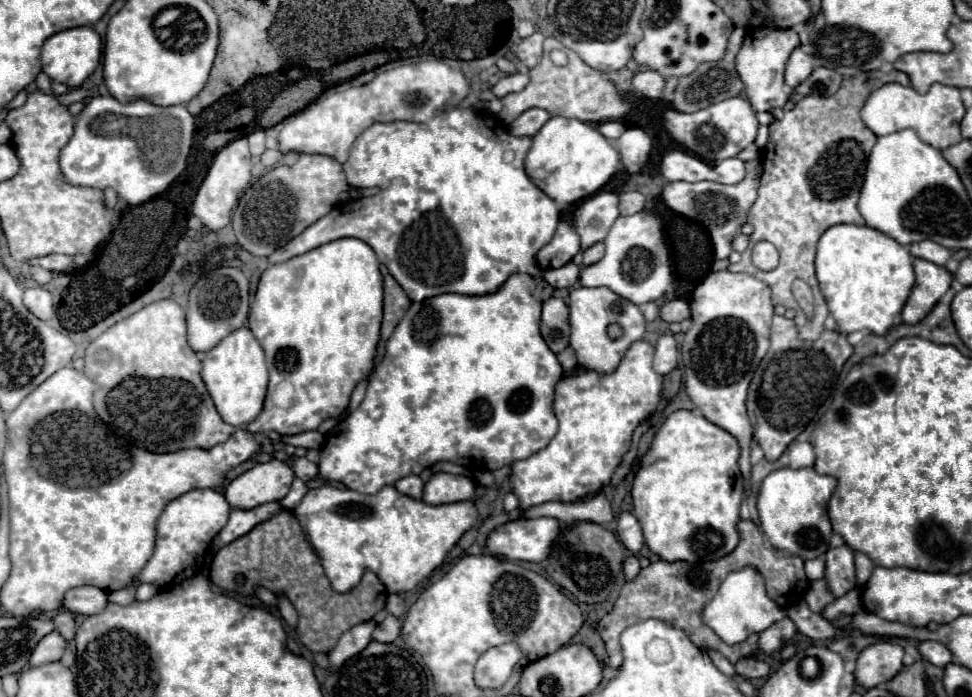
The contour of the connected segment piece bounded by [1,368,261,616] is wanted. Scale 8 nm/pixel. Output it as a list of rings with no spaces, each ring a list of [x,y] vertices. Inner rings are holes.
[[[61,368],[59,372],[55,372],[53,376],[49,376],[41,386],[37,386],[9,416],[7,416],[7,448],[5,448],[5,478],[7,478],[7,486],[9,486],[9,516],[11,516],[11,548],[9,548],[9,558],[11,558],[11,576],[5,582],[5,586],[1,588],[1,606],[13,614],[13,616],[29,616],[31,612],[39,610],[39,612],[55,612],[59,608],[63,608],[63,592],[67,592],[67,588],[79,588],[83,584],[87,586],[97,586],[103,590],[119,590],[125,586],[131,586],[135,576],[143,570],[143,566],[147,564],[147,560],[153,554],[155,548],[155,528],[157,528],[157,520],[161,516],[161,512],[165,510],[165,506],[179,498],[181,494],[193,490],[193,488],[219,488],[225,482],[225,476],[229,470],[233,470],[235,466],[243,464],[245,460],[257,456],[261,452],[261,444],[257,442],[257,438],[245,430],[245,428],[237,428],[229,440],[225,440],[223,444],[217,444],[215,448],[183,448],[183,452],[165,452],[165,454],[155,454],[155,452],[147,452],[143,448],[131,446],[131,444],[123,444],[121,438],[117,438],[111,428],[107,424],[101,426],[101,420],[97,416],[97,412],[93,410],[93,392],[95,392],[95,384],[79,370],[75,368]]]

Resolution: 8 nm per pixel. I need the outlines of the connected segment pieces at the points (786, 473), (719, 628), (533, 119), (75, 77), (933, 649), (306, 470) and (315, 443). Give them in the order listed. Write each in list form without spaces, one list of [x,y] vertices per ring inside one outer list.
[[[781,468],[771,472],[759,490],[757,496],[757,510],[761,518],[761,528],[767,534],[769,542],[779,548],[787,550],[793,556],[803,560],[819,558],[827,552],[829,540],[833,536],[831,522],[827,516],[827,502],[837,486],[833,476],[817,474],[813,468]]]
[[[743,568],[739,572],[731,572],[723,580],[719,592],[703,608],[701,616],[703,616],[703,624],[707,624],[725,644],[739,644],[747,640],[747,636],[761,634],[771,624],[785,618],[785,612],[773,600],[767,598],[763,576],[755,568]]]
[[[531,108],[525,110],[519,118],[515,118],[509,126],[509,132],[513,136],[535,136],[537,130],[551,118],[551,114],[547,110],[541,108]]]
[[[81,26],[81,28],[71,28],[71,30],[63,30],[53,34],[51,38],[45,40],[43,44],[43,52],[41,52],[41,62],[43,62],[43,72],[61,84],[67,84],[69,88],[77,88],[81,86],[99,66],[101,60],[101,38],[99,34],[89,28],[89,26]]]
[[[919,642],[919,652],[925,660],[941,668],[953,662],[953,654],[947,650],[945,644],[939,644],[939,642]]]
[[[295,458],[295,462],[293,462],[293,470],[295,470],[295,476],[301,478],[303,482],[311,482],[311,480],[315,480],[317,474],[319,474],[317,464],[309,462],[307,458]]]
[[[311,430],[311,432],[303,432],[303,434],[285,436],[285,438],[281,438],[281,442],[293,444],[293,446],[303,446],[303,448],[321,448],[323,446],[323,434],[319,434],[317,430]]]

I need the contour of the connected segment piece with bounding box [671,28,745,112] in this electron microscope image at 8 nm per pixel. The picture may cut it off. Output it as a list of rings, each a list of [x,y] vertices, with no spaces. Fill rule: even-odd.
[[[735,28],[731,38],[729,38],[729,46],[727,46],[727,52],[725,52],[723,60],[705,62],[693,74],[679,78],[679,84],[675,88],[675,96],[673,96],[673,102],[671,102],[671,106],[677,112],[697,112],[701,108],[707,108],[709,104],[715,104],[715,102],[721,102],[721,100],[727,100],[727,98],[733,98],[733,96],[741,94],[743,86],[741,86],[741,80],[739,80],[737,70],[735,70],[735,56],[737,56],[737,52],[743,44],[743,36],[745,36],[745,30]]]

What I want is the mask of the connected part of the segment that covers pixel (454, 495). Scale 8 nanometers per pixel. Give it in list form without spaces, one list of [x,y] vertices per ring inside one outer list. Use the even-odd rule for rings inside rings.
[[[433,474],[431,480],[425,484],[423,502],[427,504],[451,504],[475,498],[477,484],[469,476],[455,476],[455,474]]]

